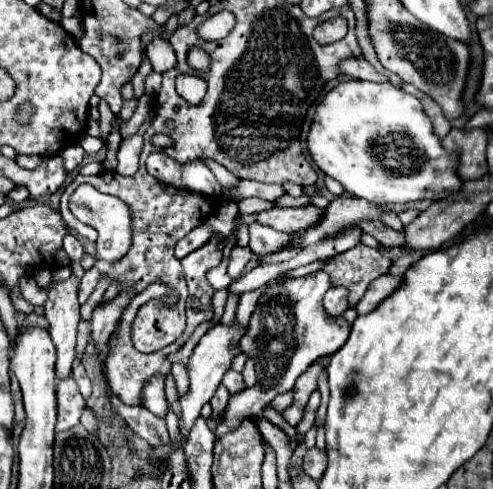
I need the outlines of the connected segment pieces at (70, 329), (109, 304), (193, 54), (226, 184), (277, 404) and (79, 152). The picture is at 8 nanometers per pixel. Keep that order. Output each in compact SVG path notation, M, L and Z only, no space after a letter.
M67 279L51 287L49 299L43 305L49 323L49 335L57 347L57 377L71 377L71 363L75 359L75 333L79 323L77 281Z
M129 287L127 291L121 291L115 299L111 301L103 301L95 307L95 315L91 317L91 337L93 341L97 343L99 347L99 353L101 353L101 359L105 357L107 353L107 339L111 335L111 331L115 329L115 323L121 319L121 313L123 309L131 303L131 299L135 297L133 289Z
M191 47L189 49L189 65L201 73L209 71L209 55L201 51L201 47Z
M205 159L205 165L215 173L217 181L221 183L221 187L223 187L223 189L231 189L231 187L237 183L237 179L235 179L235 177L233 177L225 167L221 167L221 163L211 161L211 159Z
M289 391L289 393L285 393L285 395L277 395L277 399L273 399L273 401L269 403L269 407L273 407L277 413L283 413L291 403L293 403L293 393Z
M73 143L73 147L65 147L65 153L63 153L63 159L65 159L65 171L73 171L81 159L83 159L85 151L79 143Z

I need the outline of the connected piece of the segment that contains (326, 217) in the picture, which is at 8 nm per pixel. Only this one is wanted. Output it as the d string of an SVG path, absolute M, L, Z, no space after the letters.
M341 195L341 197L335 197L327 209L323 211L321 215L321 223L317 223L317 227L309 227L309 231L297 231L297 239L293 239L293 243L289 243L289 247L285 247L285 251L277 251L273 255L265 255L265 259L259 261L259 265L271 265L271 263L283 263L283 261L289 261L293 259L293 255L297 251L305 251L305 247L309 247L309 243L319 243L321 239L325 239L325 235L339 235L341 231L345 231L345 227L359 227L361 221L373 221L373 219L381 219L383 213L401 213L403 209L417 209L417 211L425 211L431 203L405 203L405 205L397 205L397 203L391 203L391 205L373 205L365 199L357 199L357 197L347 197L347 195Z

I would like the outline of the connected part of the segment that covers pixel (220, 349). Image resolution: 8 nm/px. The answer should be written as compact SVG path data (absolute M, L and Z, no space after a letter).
M231 323L229 327L225 325L215 325L213 329L209 329L201 341L197 343L197 347L193 349L189 363L187 363L187 375L189 375L189 391L179 395L179 435L181 435L181 443L185 443L185 439L189 437L189 431L193 427L193 423L201 417L201 407L211 401L211 397L215 395L217 387L221 385L221 379L225 375L225 371L231 367L233 357L239 353L239 339L243 337L245 327L239 327L237 323Z

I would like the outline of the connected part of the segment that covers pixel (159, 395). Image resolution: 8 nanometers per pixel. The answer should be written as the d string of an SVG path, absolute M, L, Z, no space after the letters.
M157 373L151 379L147 379L141 389L141 405L159 417L165 417L167 413L167 399L163 393L163 385L165 385L165 377Z

